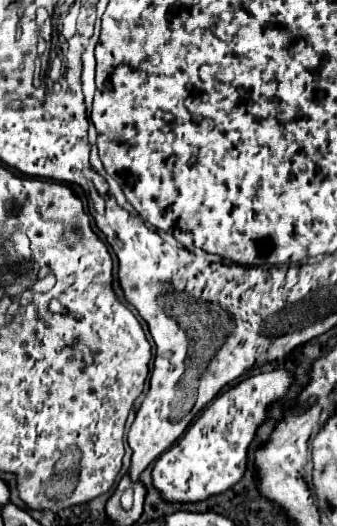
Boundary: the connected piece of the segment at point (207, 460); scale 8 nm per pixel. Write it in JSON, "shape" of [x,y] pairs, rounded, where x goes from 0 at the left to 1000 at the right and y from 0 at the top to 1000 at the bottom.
{"shape":[[[855,702],[742,713],[653,755],[641,755],[599,789],[564,808],[546,835],[528,835],[451,892],[451,922],[493,956],[593,956],[629,941],[694,926],[736,884],[736,850],[766,812],[795,793],[795,774],[837,762],[866,736],[872,717]]]}

